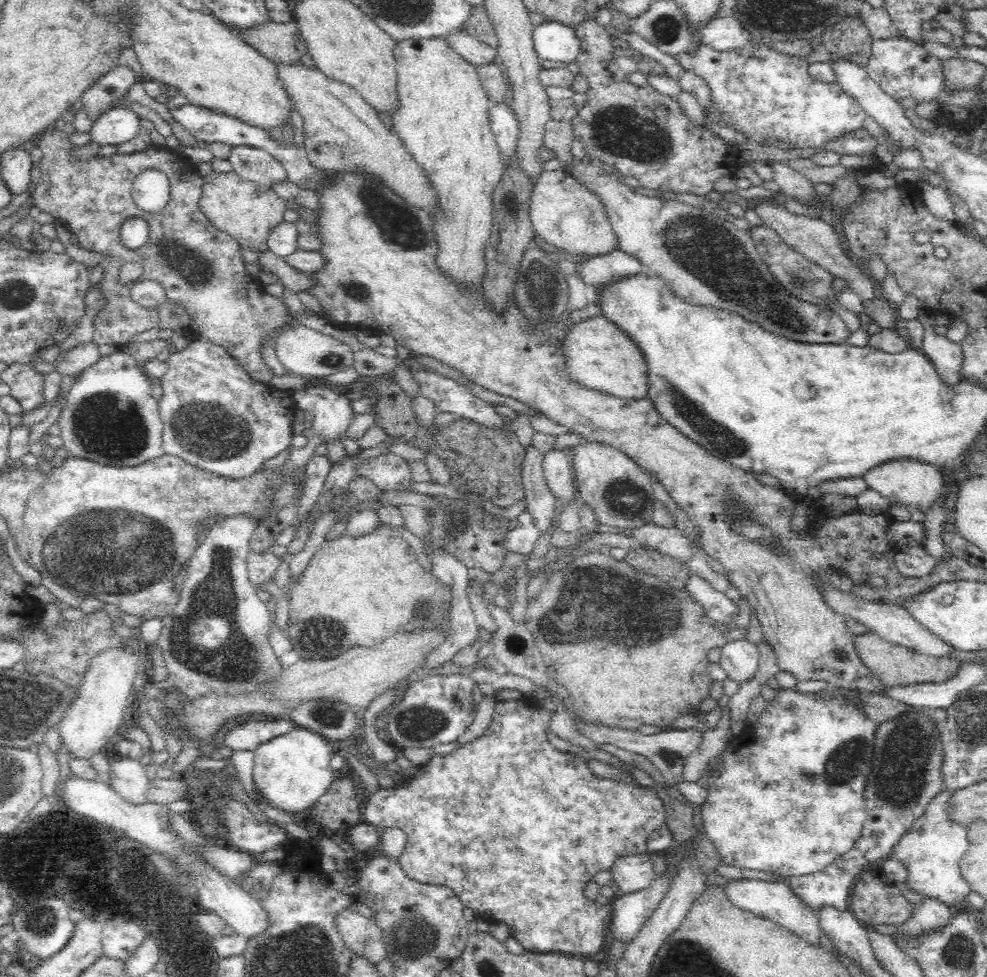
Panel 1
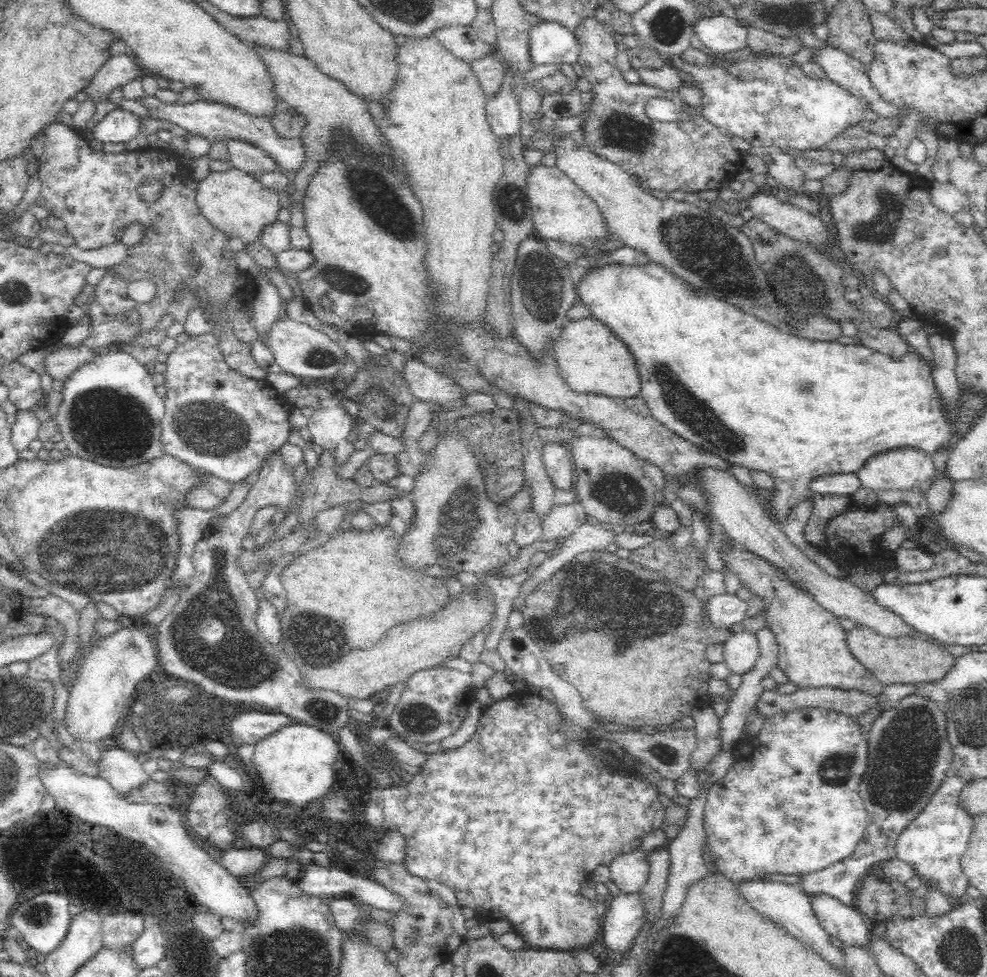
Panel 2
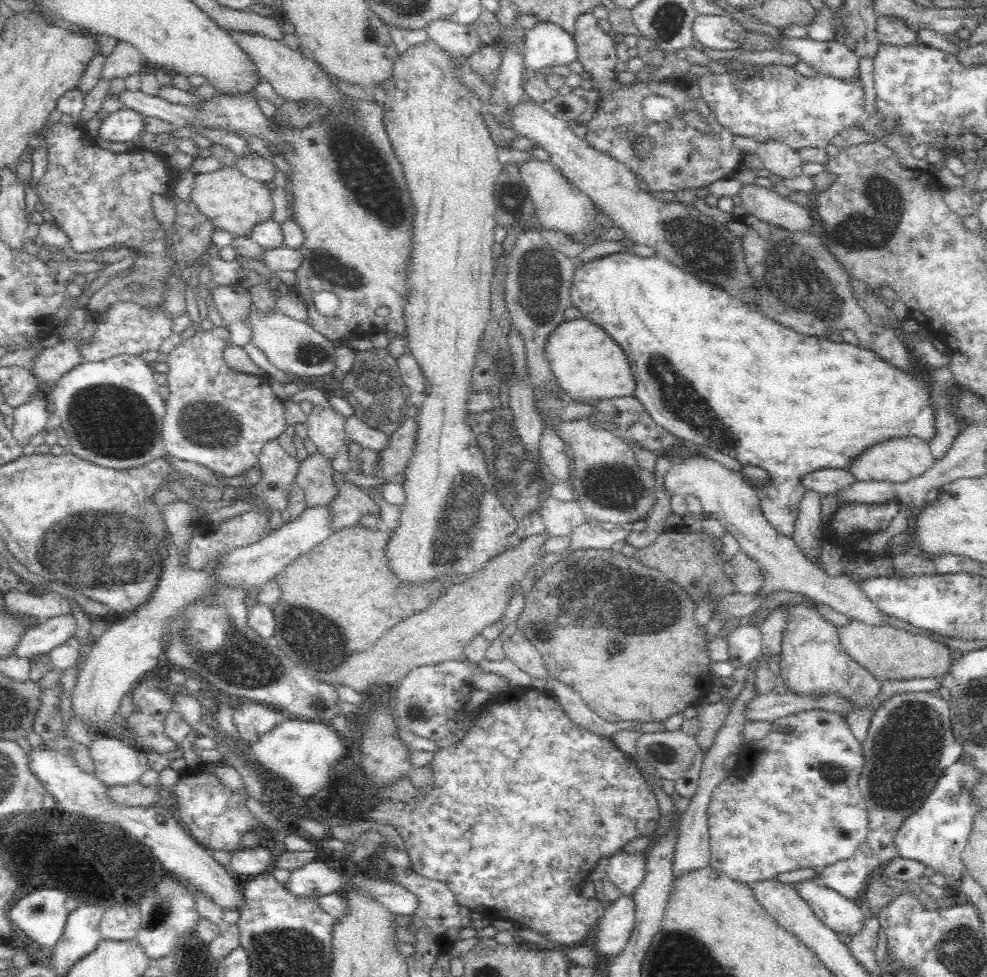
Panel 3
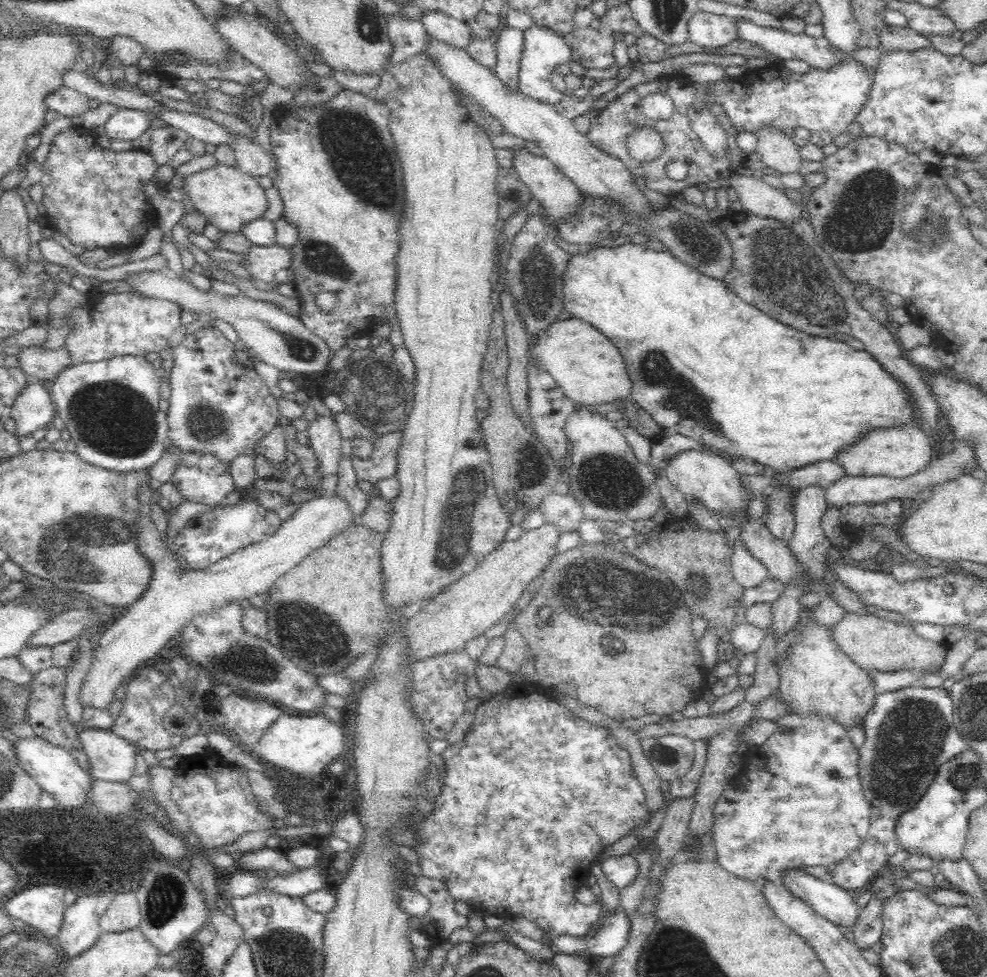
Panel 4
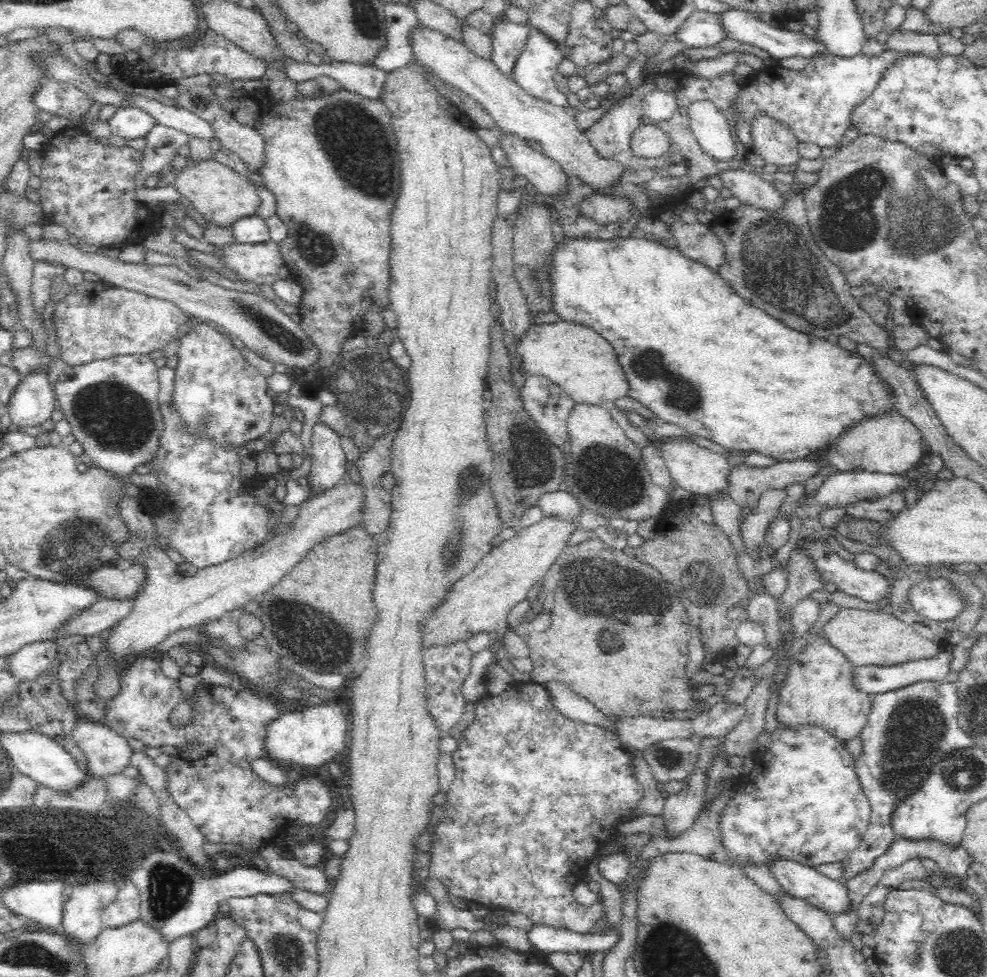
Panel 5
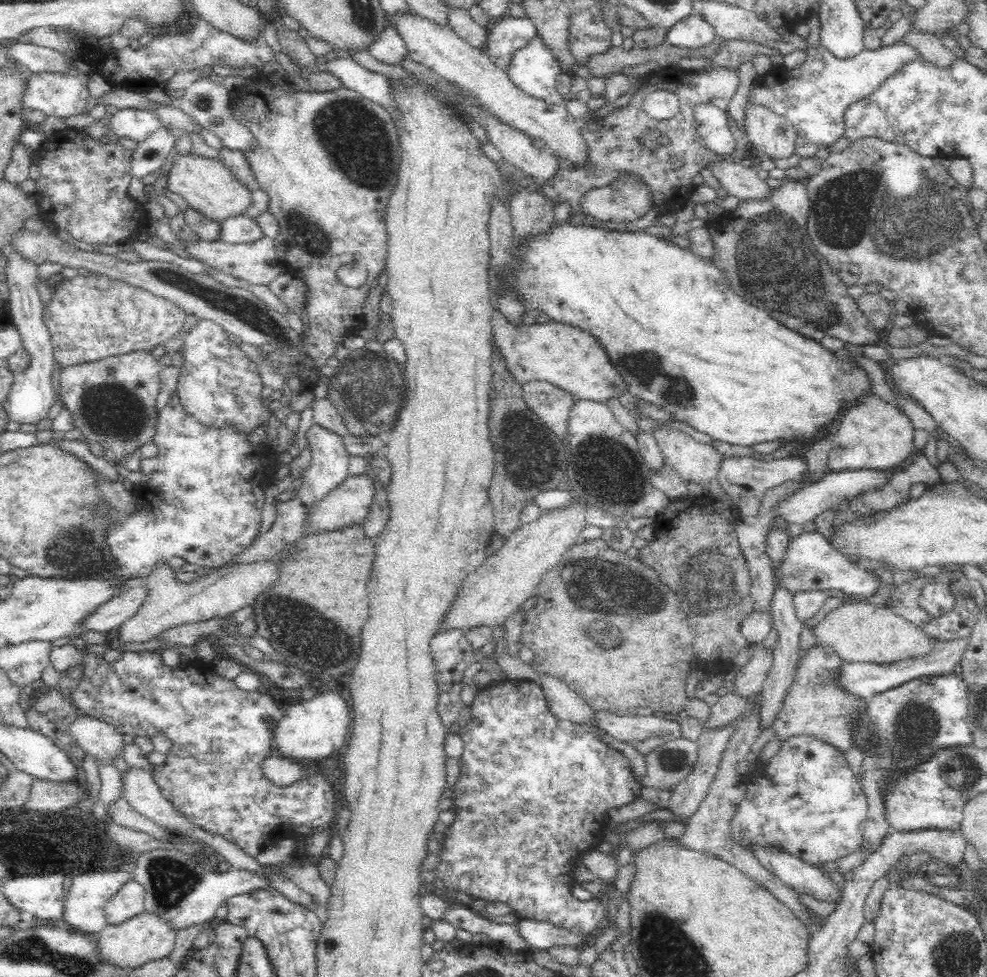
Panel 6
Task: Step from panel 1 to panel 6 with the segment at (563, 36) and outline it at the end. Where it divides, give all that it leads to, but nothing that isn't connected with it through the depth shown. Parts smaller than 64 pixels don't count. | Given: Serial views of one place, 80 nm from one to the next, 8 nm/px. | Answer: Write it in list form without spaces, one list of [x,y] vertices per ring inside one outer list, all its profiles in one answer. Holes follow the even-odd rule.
[[[536,35],[524,48],[521,48],[514,56],[512,62],[508,66],[506,72],[510,80],[522,89],[526,94],[545,100],[547,104],[562,105],[568,96],[560,94],[560,91],[555,85],[556,75],[562,71],[560,61],[556,59],[556,55],[552,53],[552,49],[548,47],[543,39]]]

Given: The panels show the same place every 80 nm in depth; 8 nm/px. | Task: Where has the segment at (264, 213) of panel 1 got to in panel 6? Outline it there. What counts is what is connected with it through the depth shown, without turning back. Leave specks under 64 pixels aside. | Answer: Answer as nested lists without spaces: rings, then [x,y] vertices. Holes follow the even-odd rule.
[[[186,154],[175,157],[174,165],[167,174],[167,188],[179,194],[202,216],[216,223],[224,223],[228,218],[244,215],[252,206],[252,191],[232,175],[231,170],[218,159]]]

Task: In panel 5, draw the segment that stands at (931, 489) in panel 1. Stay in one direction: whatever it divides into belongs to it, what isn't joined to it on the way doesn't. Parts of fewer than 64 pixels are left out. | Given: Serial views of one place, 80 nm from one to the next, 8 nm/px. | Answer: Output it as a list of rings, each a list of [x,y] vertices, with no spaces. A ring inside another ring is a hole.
[[[899,413],[886,414],[882,418],[866,418],[852,430],[842,434],[838,442],[828,450],[826,456],[838,471],[878,472],[880,474],[910,475],[914,473],[929,455],[924,447],[924,437],[907,418]]]

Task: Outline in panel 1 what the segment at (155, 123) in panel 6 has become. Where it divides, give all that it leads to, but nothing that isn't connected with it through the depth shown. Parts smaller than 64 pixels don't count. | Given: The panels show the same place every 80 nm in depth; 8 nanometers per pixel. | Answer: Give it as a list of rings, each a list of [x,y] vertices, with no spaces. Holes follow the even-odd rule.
[[[114,107],[96,118],[89,134],[96,144],[117,145],[136,136],[139,122],[140,118],[132,109]]]

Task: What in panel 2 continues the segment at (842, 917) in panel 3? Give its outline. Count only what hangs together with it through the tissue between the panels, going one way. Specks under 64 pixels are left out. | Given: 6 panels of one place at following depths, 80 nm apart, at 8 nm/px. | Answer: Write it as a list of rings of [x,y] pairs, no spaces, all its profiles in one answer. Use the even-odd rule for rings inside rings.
[[[820,896],[810,898],[819,925],[828,936],[840,940],[842,950],[871,946],[864,918],[853,906],[842,906],[837,900]]]

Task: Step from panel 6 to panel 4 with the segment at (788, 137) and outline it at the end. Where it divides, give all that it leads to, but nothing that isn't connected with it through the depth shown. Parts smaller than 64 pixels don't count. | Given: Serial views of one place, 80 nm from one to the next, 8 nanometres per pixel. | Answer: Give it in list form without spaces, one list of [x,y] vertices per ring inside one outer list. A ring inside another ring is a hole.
[[[760,130],[756,152],[760,154],[766,168],[771,168],[777,175],[794,174],[802,166],[799,147],[777,130]]]

